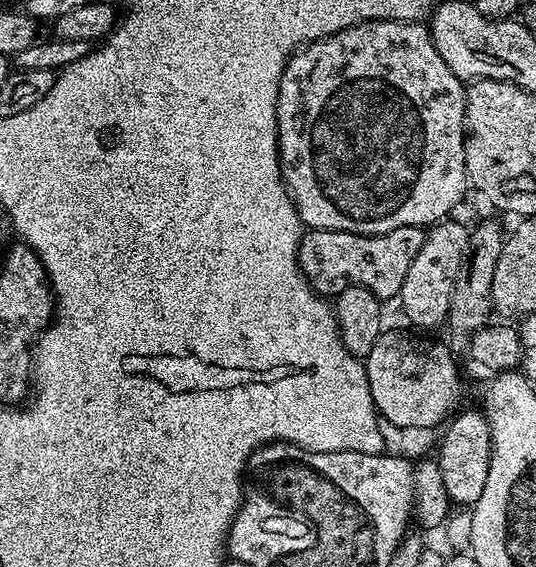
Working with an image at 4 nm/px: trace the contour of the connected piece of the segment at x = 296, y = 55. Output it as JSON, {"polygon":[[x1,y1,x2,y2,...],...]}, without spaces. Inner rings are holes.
{"polygon":[[364,20,360,24,350,26,341,32,335,32,333,36,327,36,321,40,316,40,313,44,305,44,299,50,293,52,288,64,284,67,284,77,280,83,280,93,278,94,278,106,276,107,276,121,278,122,278,135,280,136,280,166,284,173,284,185,288,187,288,192,292,195,292,200,296,204,296,209,300,215,301,225,309,229,333,228,339,232,357,232,363,236,373,236,374,234,386,234,390,230,398,230,398,226,431,226,447,217,448,212,464,196,464,191,469,191,470,181,466,170,466,158,464,157,464,141,466,139,466,125,464,123,464,106,466,103,466,84,442,62,442,54,432,41,432,33,423,23,415,20]]}

